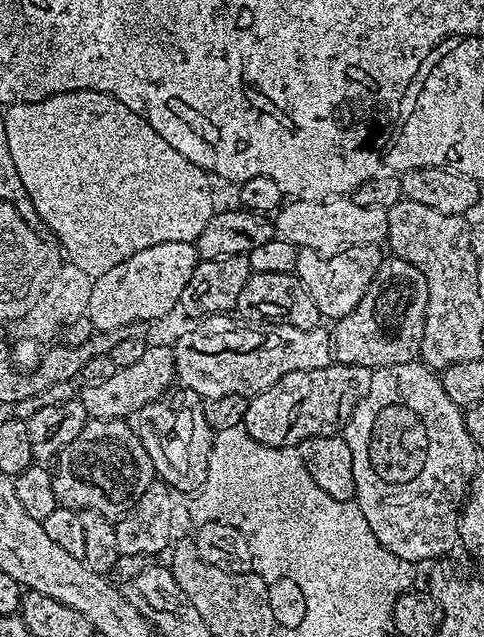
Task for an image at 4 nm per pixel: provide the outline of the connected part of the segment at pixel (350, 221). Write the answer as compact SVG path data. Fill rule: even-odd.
M294 198L283 203L273 217L277 235L325 257L361 244L378 244L386 235L386 213L381 208L356 206L353 198Z

